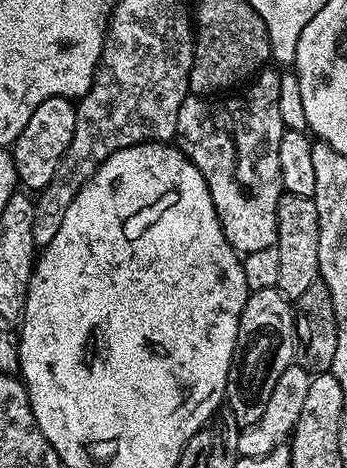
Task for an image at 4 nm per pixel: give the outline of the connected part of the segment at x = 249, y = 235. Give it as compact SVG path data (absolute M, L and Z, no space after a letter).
M272 66L261 68L251 83L243 89L245 92L241 96L228 94L223 98L209 98L189 94L178 110L175 143L180 151L188 155L188 160L194 162L194 166L198 166L202 178L206 178L206 186L210 190L214 210L226 234L226 242L230 242L237 254L273 247L278 234L278 198L284 191L282 170L278 166L278 142L282 142L282 134L286 129L282 122L282 114L278 114L281 73L275 70L277 71Z

